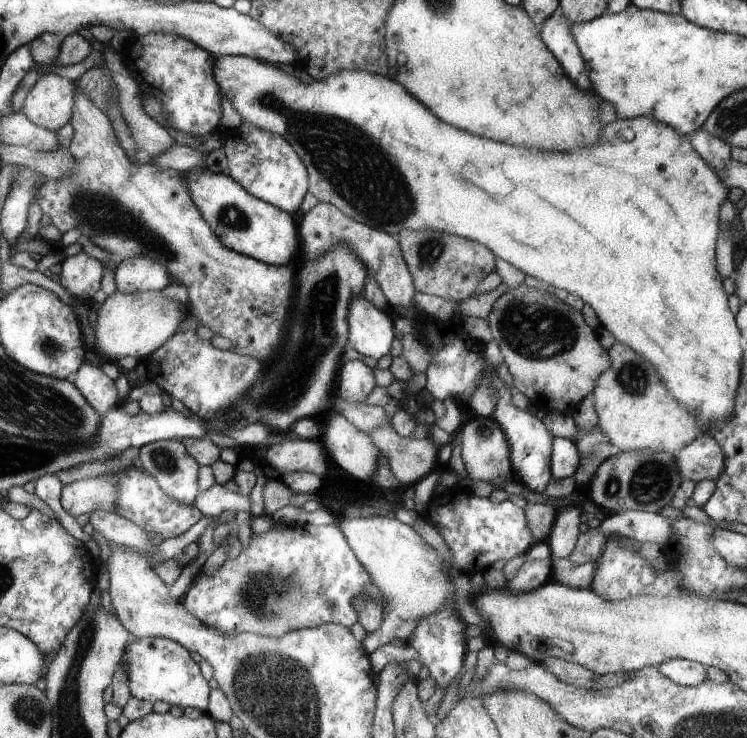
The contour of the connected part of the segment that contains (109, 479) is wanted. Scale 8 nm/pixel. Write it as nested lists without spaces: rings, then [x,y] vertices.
[[[103,474],[63,486],[61,491],[62,508],[73,517],[91,514],[94,510],[114,511],[118,490],[114,484],[116,476]]]

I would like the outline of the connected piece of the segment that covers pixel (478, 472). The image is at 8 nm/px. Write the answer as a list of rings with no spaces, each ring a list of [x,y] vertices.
[[[477,416],[466,426],[460,427],[458,432],[460,442],[457,447],[462,450],[462,460],[470,479],[475,482],[494,483],[512,471],[513,467],[509,458],[511,450],[508,447],[507,438],[503,429],[500,428],[500,424],[494,418]]]

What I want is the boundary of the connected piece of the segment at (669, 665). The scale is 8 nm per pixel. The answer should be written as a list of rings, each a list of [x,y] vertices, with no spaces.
[[[671,659],[660,664],[657,669],[675,684],[684,687],[698,687],[707,680],[707,667],[687,659]]]

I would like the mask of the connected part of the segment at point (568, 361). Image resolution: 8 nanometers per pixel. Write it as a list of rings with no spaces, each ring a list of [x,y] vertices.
[[[526,282],[520,284],[518,288],[510,289],[494,302],[487,322],[493,340],[500,346],[504,364],[514,379],[517,393],[526,395],[530,404],[538,410],[577,416],[580,405],[594,391],[599,377],[611,368],[608,350],[602,348],[591,326],[582,320],[582,314],[578,310],[560,302],[555,291],[542,292],[536,290],[536,285],[528,288]]]

